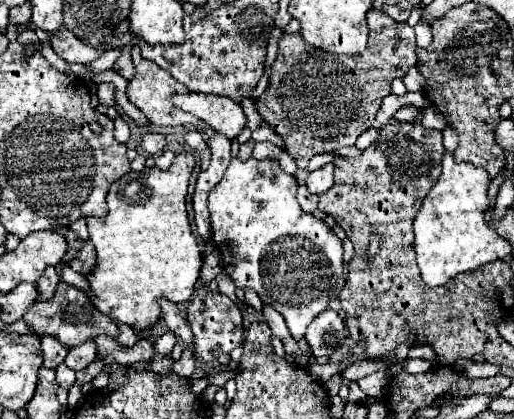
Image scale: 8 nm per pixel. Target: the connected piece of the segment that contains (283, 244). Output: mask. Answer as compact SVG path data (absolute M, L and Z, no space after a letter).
M233 158L225 176L217 186L209 190L207 208L211 214L213 240L221 250L225 272L231 276L237 288L253 288L257 296L271 304L279 314L283 314L287 328L295 340L305 336L307 326L315 316L329 308L329 300L335 298L345 286L343 276L343 244L333 234L333 230L313 214L307 214L299 208L297 198L297 180L291 174L285 174L277 160L255 160L249 158L241 162Z

